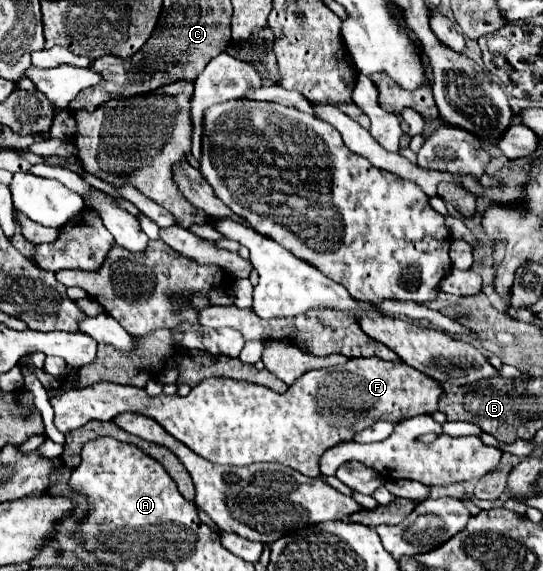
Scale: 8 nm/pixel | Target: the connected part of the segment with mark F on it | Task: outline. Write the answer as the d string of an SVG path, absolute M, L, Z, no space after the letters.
M349 358L347 364L335 368L321 368L303 374L285 394L275 394L269 388L229 380L229 378L207 378L187 396L147 396L143 388L135 386L121 386L111 382L97 382L87 388L73 388L59 396L51 396L49 402L55 408L55 424L61 432L75 430L85 426L89 420L113 420L121 412L139 412L139 410L153 410L153 412L139 412L147 418L157 420L171 436L179 442L189 446L195 454L215 462L215 464L233 464L233 466L247 466L253 462L279 462L285 464L305 476L319 476L317 460L319 456L339 442L347 442L353 434L377 420L387 422L401 422L411 416L419 414L433 414L437 410L437 402L443 388L441 384L427 378L423 372L403 364L403 362L387 362L381 358Z

